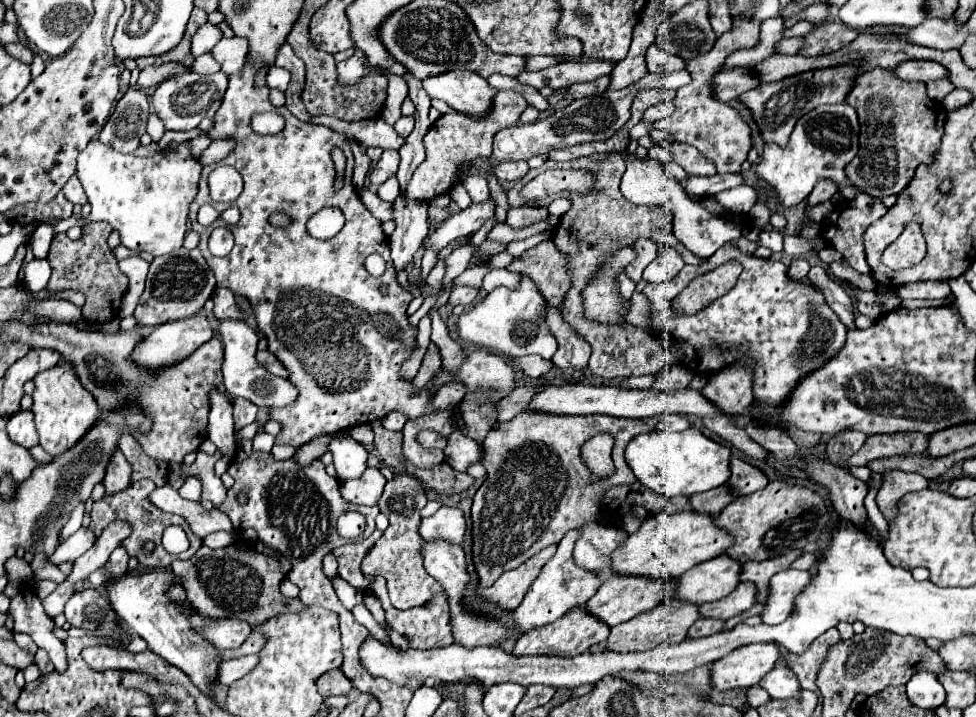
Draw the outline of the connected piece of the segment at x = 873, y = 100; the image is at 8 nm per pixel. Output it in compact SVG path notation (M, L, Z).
M880 67L856 77L856 85L846 97L846 103L852 105L860 117L860 149L856 157L846 165L848 181L872 197L898 195L904 189L904 185L908 185L908 179L912 179L914 169L920 163L932 161L932 155L940 145L940 137L944 135L946 113L936 113L938 105L932 99L928 99L924 83L902 81L892 69Z

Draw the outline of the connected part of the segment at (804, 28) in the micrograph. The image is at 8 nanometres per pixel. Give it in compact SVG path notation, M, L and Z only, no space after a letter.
M799 21L793 27L786 29L784 32L784 38L793 38L801 35L803 36L813 31L814 28L815 25L813 24L806 21Z

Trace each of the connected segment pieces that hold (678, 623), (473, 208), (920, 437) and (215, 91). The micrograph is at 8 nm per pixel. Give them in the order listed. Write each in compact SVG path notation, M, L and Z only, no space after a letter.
M678 599L662 601L660 605L656 605L654 609L646 611L646 613L640 613L632 621L626 621L626 623L612 627L610 637L606 641L606 647L610 651L630 653L630 651L648 651L648 649L654 649L656 645L662 645L662 643L680 643L686 639L692 623L698 619L700 619L700 611L696 605L692 605L688 601L678 601Z
M488 199L488 201L482 201L482 203L472 203L468 209L460 211L460 213L452 213L430 235L430 239L428 239L428 243L424 247L432 247L432 249L440 251L452 239L476 233L494 215L494 209L496 209L496 201Z
M892 433L892 435L868 435L862 449L850 459L850 465L866 465L872 459L894 455L918 455L928 447L928 433Z
M222 71L214 75L186 73L186 75L178 75L162 81L152 95L152 103L154 103L156 115L162 119L168 131L190 131L198 127L204 117L214 117L214 113L222 105L226 89L228 89L228 75Z

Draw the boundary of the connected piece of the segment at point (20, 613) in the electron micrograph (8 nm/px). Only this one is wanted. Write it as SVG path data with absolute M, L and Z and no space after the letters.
M20 591L11 599L8 613L14 617L14 631L28 633L34 643L48 653L54 667L64 669L64 645L58 637L54 637L54 619L44 613L38 595L34 595L32 591Z

